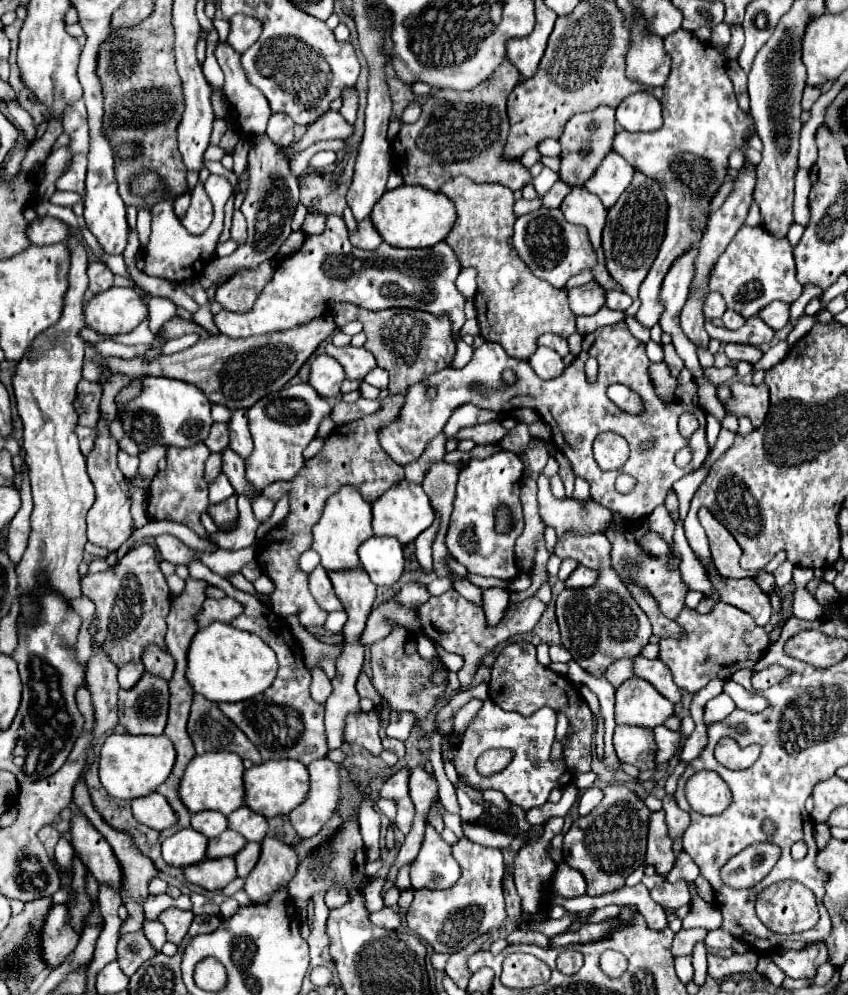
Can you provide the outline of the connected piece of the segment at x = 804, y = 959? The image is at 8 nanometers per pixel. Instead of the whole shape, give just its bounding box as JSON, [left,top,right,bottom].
[769,942,829,978]

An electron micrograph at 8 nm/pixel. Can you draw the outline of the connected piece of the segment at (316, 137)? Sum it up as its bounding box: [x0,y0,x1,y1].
[293,110,355,154]

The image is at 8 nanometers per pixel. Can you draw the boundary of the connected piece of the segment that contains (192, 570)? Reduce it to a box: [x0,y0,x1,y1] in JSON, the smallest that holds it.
[187,558,329,766]

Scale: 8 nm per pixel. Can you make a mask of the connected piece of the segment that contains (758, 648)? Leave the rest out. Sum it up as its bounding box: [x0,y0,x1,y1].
[659,602,771,692]

